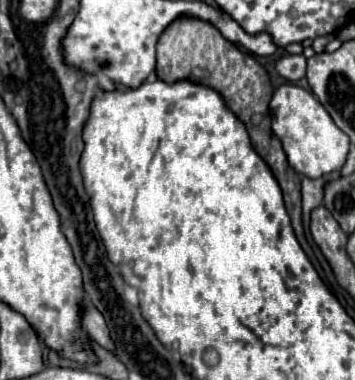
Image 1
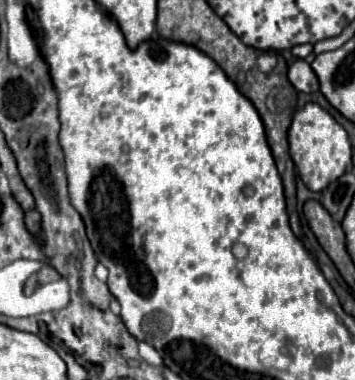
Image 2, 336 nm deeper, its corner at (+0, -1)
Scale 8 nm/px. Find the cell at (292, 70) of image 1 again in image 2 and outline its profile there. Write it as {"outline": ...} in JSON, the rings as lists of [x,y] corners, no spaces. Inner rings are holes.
{"outline":[[[298,59],[298,61],[294,61],[294,63],[290,65],[290,69],[288,69],[288,79],[290,79],[290,83],[292,83],[298,91],[302,91],[302,93],[314,93],[314,91],[318,91],[318,87],[320,87],[316,73],[312,71],[312,67],[310,67],[304,59]]]}

